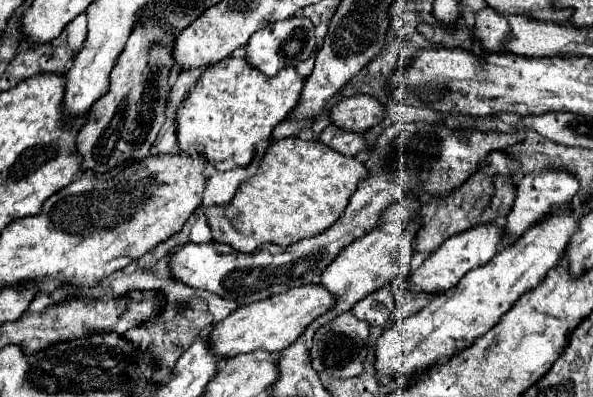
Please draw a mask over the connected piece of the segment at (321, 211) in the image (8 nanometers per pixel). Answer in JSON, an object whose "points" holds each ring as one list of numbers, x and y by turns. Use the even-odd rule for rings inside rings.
{"points":[[287,137,287,139,275,141,267,149,267,153,263,155,263,159,259,163,259,171,237,189,231,205,227,205,227,207,213,205,213,207,205,207,203,211,209,217,209,225,213,229,215,241,227,243,235,251,251,253,261,243,269,243,269,241,285,247,285,245,293,245,305,237,315,237,315,235,323,233,325,229,329,229,345,211,349,197,357,189,357,183,363,181,367,175,369,175,369,171,365,169,365,163,357,161,355,157,345,157,343,153,329,149,327,145,323,145,317,139,303,141,297,137]]}

